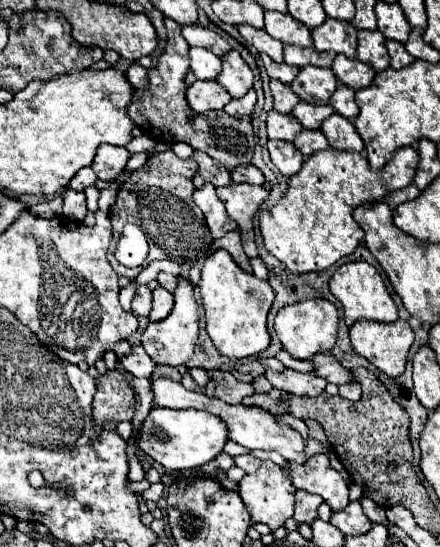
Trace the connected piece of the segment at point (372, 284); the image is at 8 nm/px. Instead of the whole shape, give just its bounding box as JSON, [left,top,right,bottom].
[329,261,397,327]

